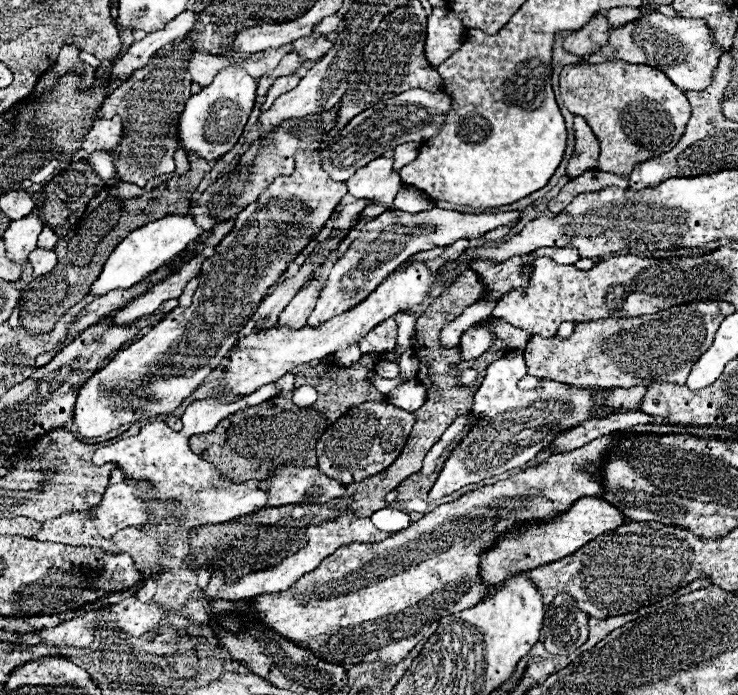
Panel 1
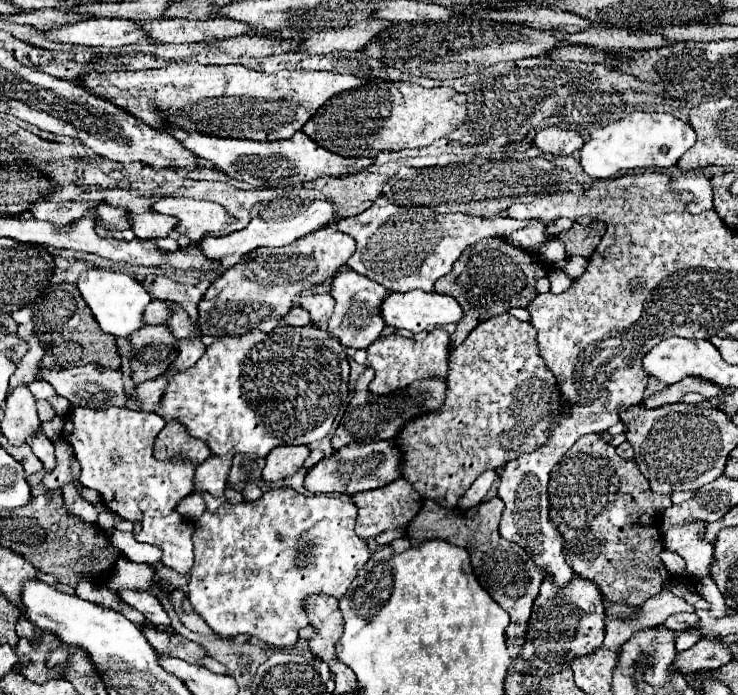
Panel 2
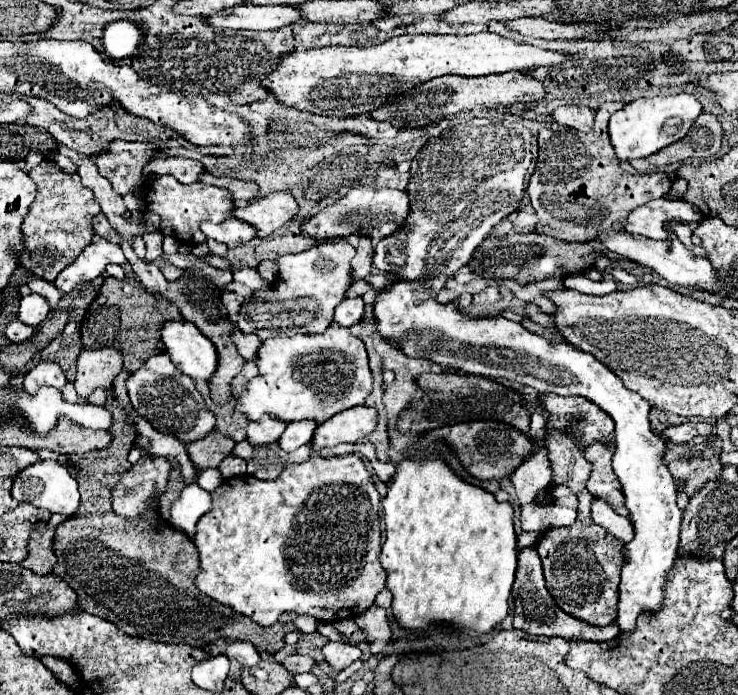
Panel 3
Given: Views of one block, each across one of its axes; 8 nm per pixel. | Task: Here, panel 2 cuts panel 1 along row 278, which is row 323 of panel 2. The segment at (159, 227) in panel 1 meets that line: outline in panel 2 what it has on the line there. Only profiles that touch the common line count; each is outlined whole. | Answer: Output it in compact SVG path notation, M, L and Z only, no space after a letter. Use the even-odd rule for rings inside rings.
M86 270L80 274L78 282L78 292L92 310L94 320L98 326L112 336L122 336L126 338L134 330L142 326L142 310L150 304L150 294L144 290L144 286L130 278L124 272L112 272L112 270Z

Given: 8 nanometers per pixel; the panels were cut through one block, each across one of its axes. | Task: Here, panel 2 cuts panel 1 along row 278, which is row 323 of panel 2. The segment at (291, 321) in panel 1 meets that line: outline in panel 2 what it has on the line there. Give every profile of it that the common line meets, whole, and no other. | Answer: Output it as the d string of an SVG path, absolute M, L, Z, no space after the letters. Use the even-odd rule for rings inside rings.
M304 294L298 298L298 306L310 312L314 326L320 326L330 320L334 310L334 298L330 294Z

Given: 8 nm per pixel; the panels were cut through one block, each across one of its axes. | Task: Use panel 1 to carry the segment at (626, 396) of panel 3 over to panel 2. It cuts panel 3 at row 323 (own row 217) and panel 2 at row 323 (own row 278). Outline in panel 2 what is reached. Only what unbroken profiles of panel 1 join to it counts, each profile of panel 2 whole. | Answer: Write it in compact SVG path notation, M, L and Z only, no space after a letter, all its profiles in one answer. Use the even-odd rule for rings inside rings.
M340 270L332 278L330 294L332 294L336 306L334 306L334 314L328 322L328 332L334 338L338 338L340 344L346 346L346 348L354 348L354 350L368 348L386 326L382 316L380 316L380 304L386 298L388 290L382 284L378 284L378 282L366 278L366 276L360 276L356 272Z

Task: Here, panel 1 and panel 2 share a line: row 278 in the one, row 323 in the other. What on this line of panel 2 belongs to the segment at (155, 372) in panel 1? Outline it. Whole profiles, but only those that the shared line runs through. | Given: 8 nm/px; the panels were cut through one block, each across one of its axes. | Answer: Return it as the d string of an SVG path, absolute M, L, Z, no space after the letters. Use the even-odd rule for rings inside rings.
M324 226L308 236L294 240L288 246L276 250L254 250L240 258L232 268L220 274L204 298L198 304L198 328L208 336L234 336L246 334L252 328L262 332L270 332L278 326L284 314L292 308L292 298L302 290L312 288L326 278L332 278L334 272L346 264L346 260L354 254L356 244L354 238L334 230L332 226Z

